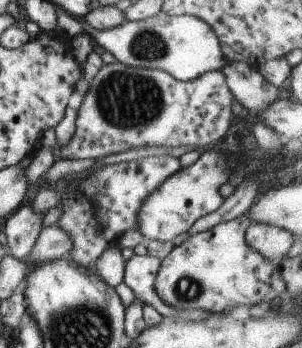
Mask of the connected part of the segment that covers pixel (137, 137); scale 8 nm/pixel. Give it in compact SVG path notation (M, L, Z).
M116 61L103 65L90 75L87 95L77 111L75 133L67 148L60 147L60 151L63 159L79 159L105 158L111 154L145 146L207 146L225 135L237 109L235 98L222 70L209 71L193 80L183 82L165 71L132 67Z

